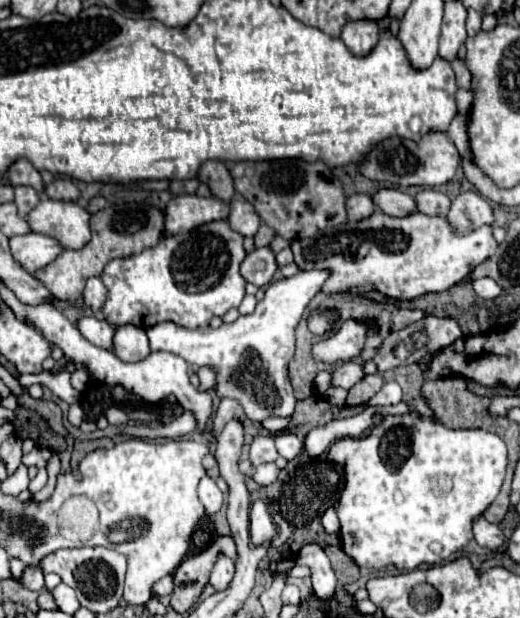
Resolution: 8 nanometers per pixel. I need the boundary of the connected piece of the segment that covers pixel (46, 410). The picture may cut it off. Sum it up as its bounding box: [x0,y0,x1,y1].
[18,389,66,435]

